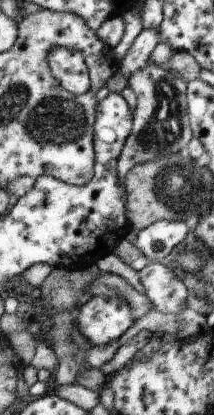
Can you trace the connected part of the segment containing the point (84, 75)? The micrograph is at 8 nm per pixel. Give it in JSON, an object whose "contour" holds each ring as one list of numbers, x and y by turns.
{"contour":[[57,46,49,53,50,68,63,87,75,95,86,94,92,79,82,49]]}

